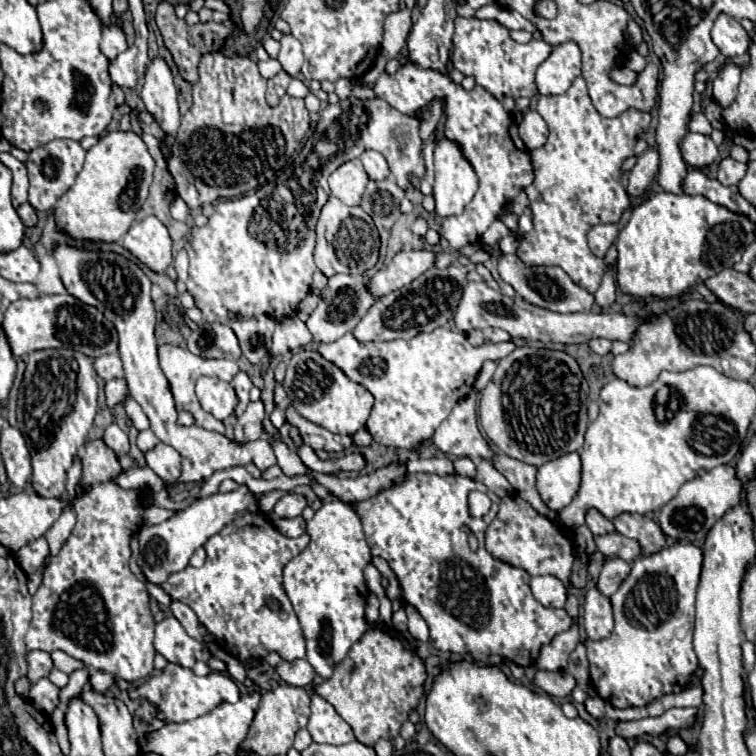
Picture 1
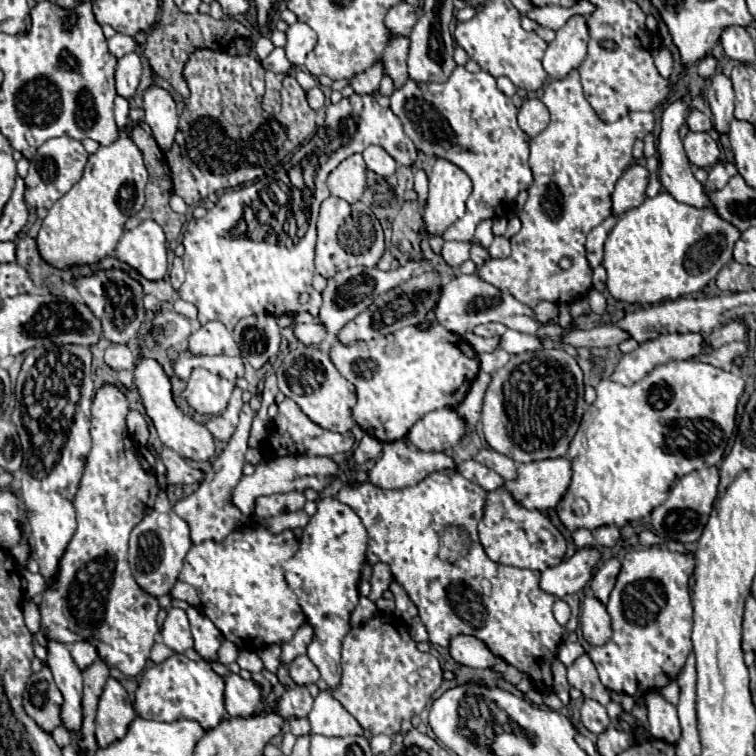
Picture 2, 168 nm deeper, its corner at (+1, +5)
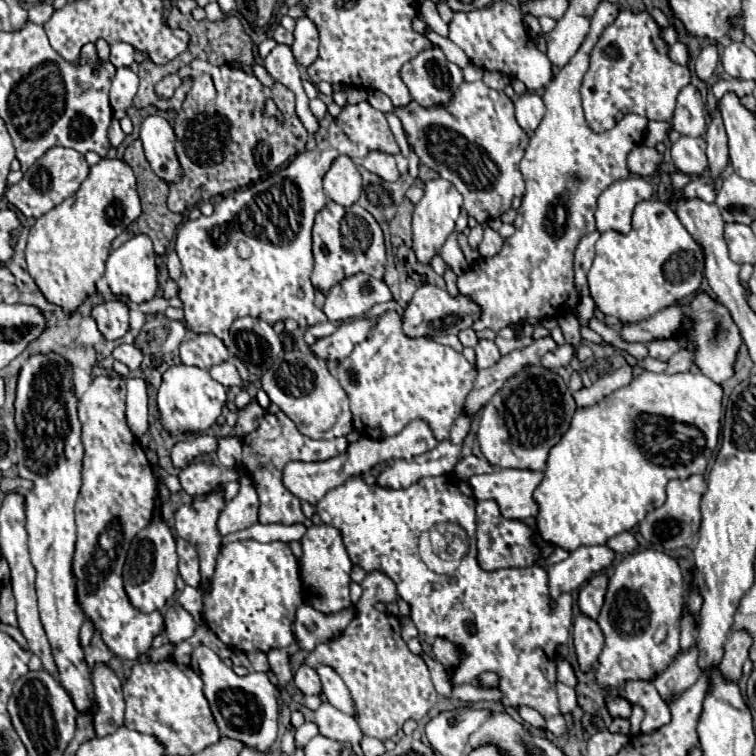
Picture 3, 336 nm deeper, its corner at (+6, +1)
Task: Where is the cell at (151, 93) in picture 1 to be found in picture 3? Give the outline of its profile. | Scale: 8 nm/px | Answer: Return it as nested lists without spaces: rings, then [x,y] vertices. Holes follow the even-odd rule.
[[[151,115],[141,125],[139,135],[145,157],[153,169],[153,173],[165,183],[177,183],[183,175],[181,165],[175,155],[175,133],[173,127],[157,115]]]

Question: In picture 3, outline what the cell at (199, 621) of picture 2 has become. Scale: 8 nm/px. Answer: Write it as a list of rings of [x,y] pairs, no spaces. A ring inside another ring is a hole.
[[[203,645],[193,651],[191,669],[203,679],[203,693],[223,737],[241,741],[245,747],[253,747],[261,753],[275,743],[279,711],[275,701],[275,687],[271,685],[267,673],[249,673],[239,677],[209,647]]]

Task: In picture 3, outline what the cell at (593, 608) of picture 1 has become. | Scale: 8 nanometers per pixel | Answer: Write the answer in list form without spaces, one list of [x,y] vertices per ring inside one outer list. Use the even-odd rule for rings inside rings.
[[[578,615],[573,622],[573,644],[579,669],[581,671],[591,671],[593,665],[597,663],[597,657],[603,649],[603,633],[597,625],[597,621]]]

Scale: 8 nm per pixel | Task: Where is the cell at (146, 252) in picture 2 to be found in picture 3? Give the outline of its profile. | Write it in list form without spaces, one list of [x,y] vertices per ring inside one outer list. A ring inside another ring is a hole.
[[[137,235],[127,243],[123,243],[119,249],[115,249],[105,263],[105,279],[113,295],[117,297],[127,297],[133,303],[145,303],[153,299],[157,293],[157,265],[149,237]]]

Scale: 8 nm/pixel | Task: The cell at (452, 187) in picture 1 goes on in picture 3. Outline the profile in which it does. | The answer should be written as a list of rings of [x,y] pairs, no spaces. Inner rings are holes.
[[[437,177],[425,185],[425,195],[415,205],[415,211],[413,211],[413,251],[419,259],[419,263],[429,265],[433,255],[439,255],[445,239],[449,237],[449,233],[455,227],[455,219],[459,217],[461,203],[463,203],[461,195],[457,193],[457,189],[453,189],[453,185],[449,185],[449,181]]]

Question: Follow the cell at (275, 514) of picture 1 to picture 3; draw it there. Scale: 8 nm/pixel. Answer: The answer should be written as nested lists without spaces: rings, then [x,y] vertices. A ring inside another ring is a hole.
[[[247,475],[239,479],[241,489],[233,501],[229,501],[217,519],[219,535],[229,535],[247,529],[257,523],[257,491]]]

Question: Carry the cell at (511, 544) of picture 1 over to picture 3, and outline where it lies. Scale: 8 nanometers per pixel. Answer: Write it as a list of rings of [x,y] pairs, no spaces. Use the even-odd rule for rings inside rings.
[[[477,501],[477,563],[485,571],[497,571],[505,567],[531,567],[539,557],[539,549],[533,543],[533,531],[521,523],[501,517],[495,501]]]

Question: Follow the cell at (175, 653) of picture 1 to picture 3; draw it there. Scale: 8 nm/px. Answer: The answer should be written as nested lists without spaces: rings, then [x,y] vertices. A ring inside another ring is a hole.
[[[171,605],[165,613],[165,635],[167,639],[177,645],[194,634],[196,623],[193,617],[179,605]]]

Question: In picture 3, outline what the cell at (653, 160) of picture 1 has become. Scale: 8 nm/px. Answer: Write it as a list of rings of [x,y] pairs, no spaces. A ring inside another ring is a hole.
[[[631,175],[623,181],[609,185],[597,203],[595,221],[597,231],[617,231],[627,235],[631,231],[631,213],[639,201],[651,199],[653,187],[639,175]]]

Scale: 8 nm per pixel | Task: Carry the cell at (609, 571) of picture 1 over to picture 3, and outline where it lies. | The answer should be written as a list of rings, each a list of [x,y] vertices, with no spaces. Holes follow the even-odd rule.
[[[603,573],[591,577],[587,581],[587,585],[579,591],[577,605],[579,605],[581,613],[591,617],[591,619],[597,619],[597,615],[601,611],[601,605],[603,605],[605,591],[607,591],[607,577]]]

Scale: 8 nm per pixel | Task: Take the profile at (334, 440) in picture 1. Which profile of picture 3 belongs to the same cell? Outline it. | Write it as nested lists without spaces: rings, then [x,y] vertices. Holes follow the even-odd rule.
[[[267,413],[259,427],[243,437],[243,465],[253,479],[253,485],[259,495],[259,523],[281,523],[293,525],[303,523],[305,515],[301,511],[301,501],[283,489],[283,467],[289,461],[325,461],[347,449],[349,442],[346,437],[337,437],[331,441],[315,441],[297,431],[293,421],[283,413]]]

